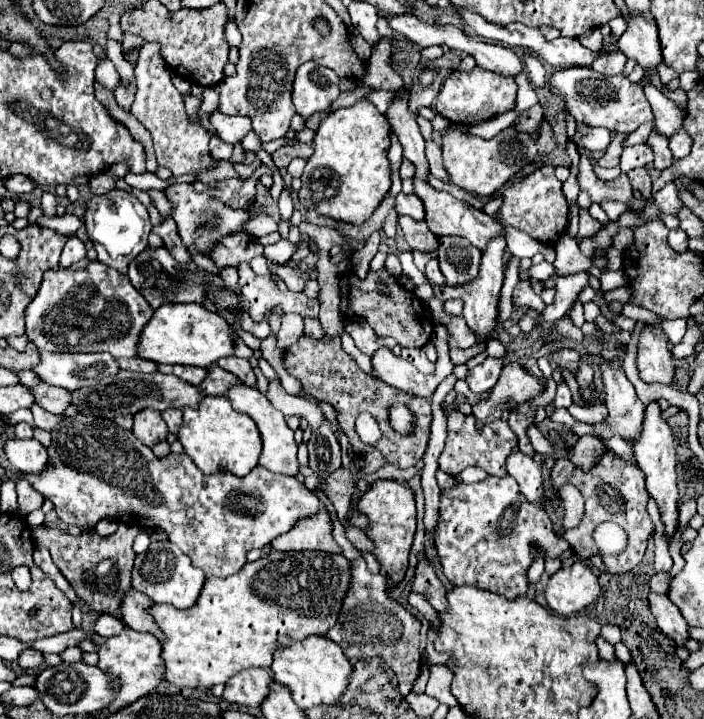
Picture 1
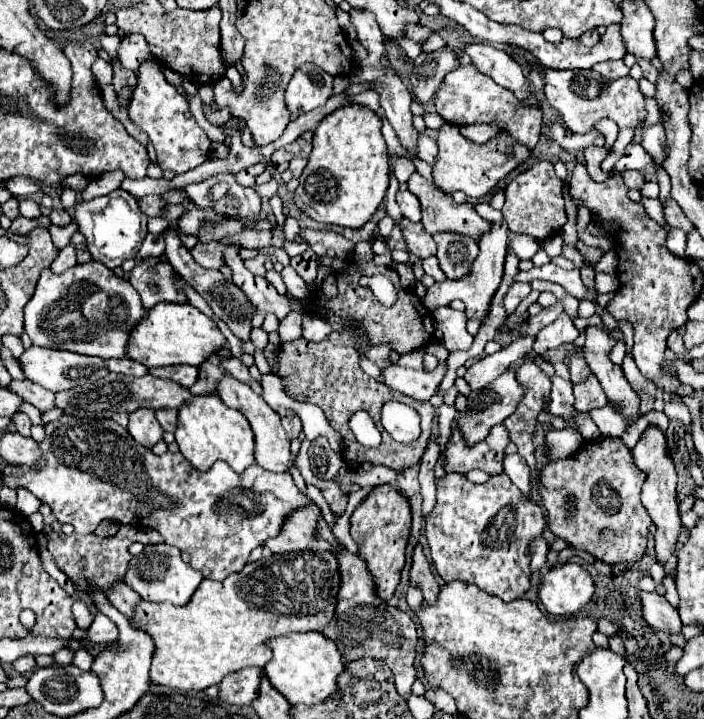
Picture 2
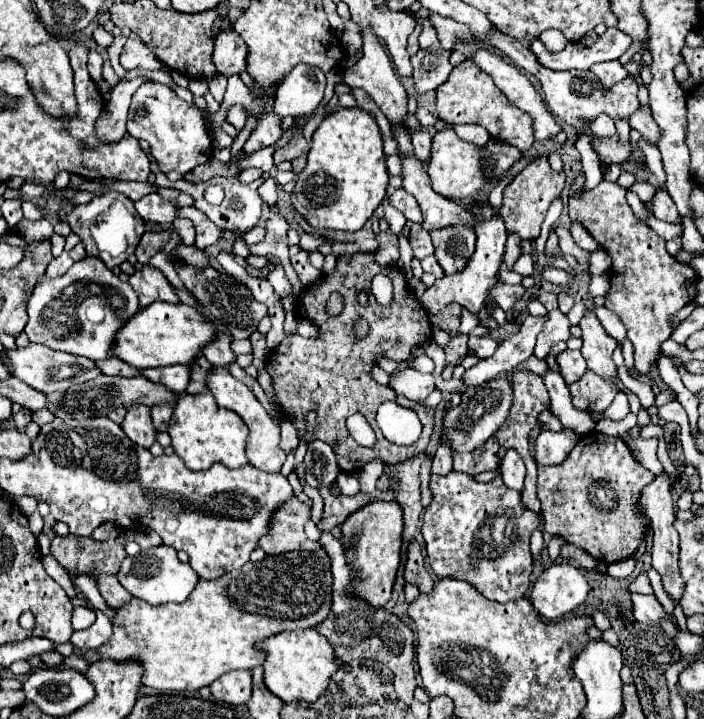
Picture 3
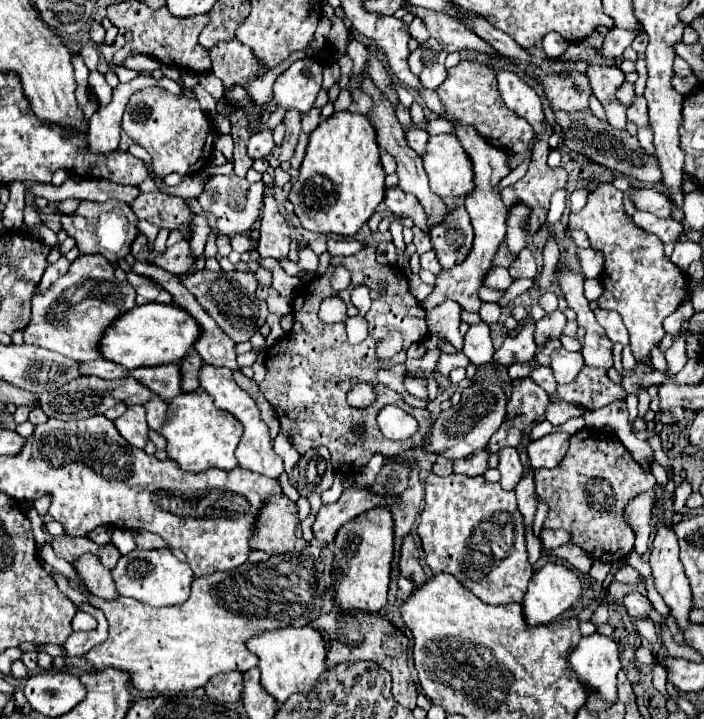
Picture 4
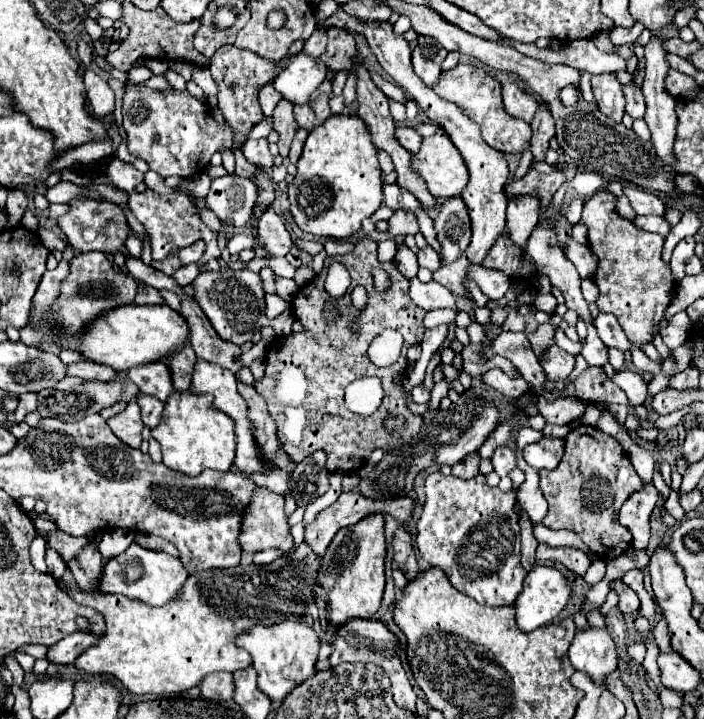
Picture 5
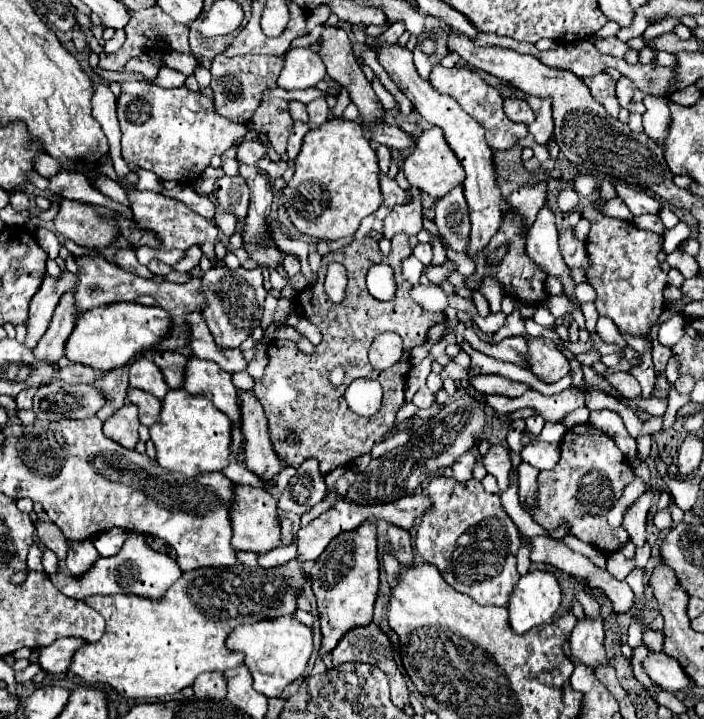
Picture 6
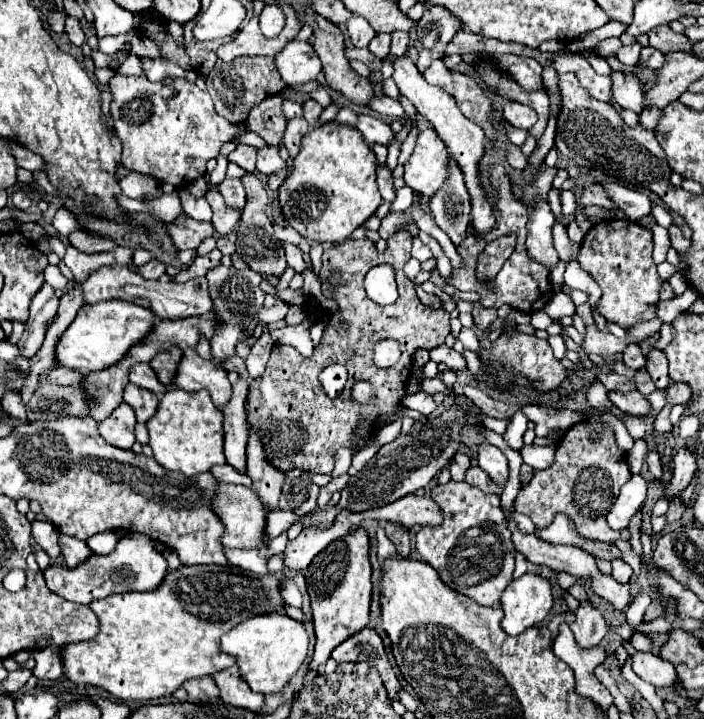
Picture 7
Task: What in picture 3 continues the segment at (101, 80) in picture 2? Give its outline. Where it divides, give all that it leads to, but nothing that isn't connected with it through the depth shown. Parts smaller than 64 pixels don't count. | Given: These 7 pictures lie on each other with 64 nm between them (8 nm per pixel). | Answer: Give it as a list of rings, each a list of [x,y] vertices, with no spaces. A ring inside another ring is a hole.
[[[90,48],[90,56],[88,56],[88,70],[90,70],[90,76],[94,80],[102,80],[102,56]]]

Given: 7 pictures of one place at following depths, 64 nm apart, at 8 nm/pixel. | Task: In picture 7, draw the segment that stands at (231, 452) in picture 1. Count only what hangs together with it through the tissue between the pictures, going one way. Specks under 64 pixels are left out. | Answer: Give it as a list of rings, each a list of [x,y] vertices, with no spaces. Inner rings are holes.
[[[170,388],[162,394],[156,414],[146,422],[150,434],[150,448],[154,458],[166,470],[182,472],[192,478],[200,472],[208,472],[216,464],[224,464],[224,438],[222,438],[222,412],[212,404],[206,390],[184,392]]]

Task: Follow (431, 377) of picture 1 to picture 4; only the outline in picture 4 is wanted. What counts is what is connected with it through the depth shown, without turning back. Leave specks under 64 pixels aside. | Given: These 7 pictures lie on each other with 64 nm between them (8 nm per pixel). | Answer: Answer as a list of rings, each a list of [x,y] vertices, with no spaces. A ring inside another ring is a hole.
[[[406,378],[404,380],[404,388],[412,394],[412,396],[416,396],[416,398],[420,398],[420,400],[426,400],[428,398],[428,390],[426,390],[426,380],[418,380],[418,378]]]

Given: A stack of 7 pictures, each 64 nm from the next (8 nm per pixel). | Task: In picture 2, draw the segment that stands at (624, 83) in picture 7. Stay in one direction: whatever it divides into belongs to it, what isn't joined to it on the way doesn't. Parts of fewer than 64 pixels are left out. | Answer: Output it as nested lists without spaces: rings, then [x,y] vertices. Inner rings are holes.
[[[658,122],[654,126],[648,126],[644,128],[642,132],[642,146],[646,148],[646,152],[650,152],[650,156],[662,164],[666,154],[664,154],[664,142],[666,142],[666,132],[664,132],[664,126]]]

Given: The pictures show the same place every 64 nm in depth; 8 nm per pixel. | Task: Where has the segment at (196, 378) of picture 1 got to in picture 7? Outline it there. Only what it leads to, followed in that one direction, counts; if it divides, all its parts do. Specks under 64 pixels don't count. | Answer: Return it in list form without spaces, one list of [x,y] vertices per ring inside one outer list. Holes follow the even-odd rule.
[[[134,364],[130,368],[130,374],[128,374],[128,380],[140,388],[146,388],[158,396],[162,396],[166,392],[166,386],[162,386],[154,374],[154,370],[148,366],[148,364]]]

